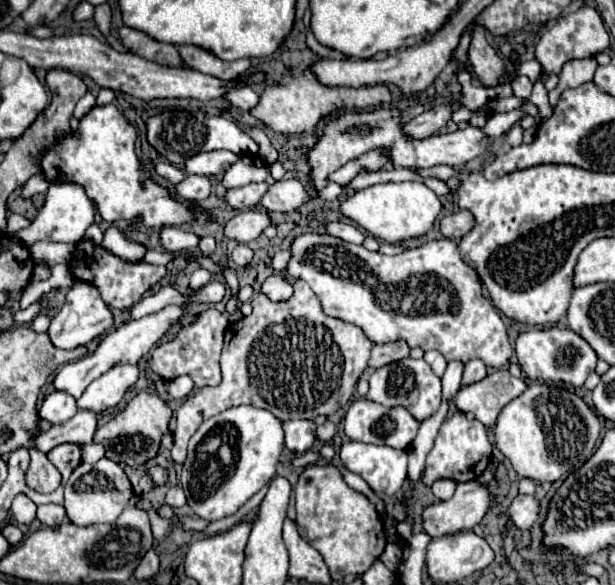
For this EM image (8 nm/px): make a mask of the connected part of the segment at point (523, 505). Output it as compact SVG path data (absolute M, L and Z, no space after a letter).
M518 495L508 513L518 529L530 529L540 515L540 501L534 495Z

